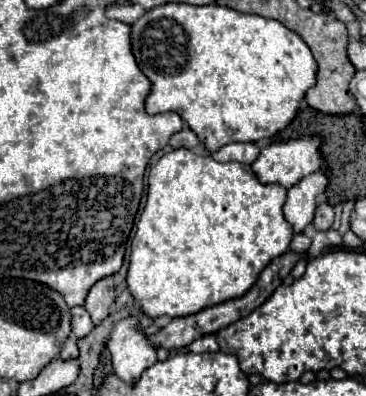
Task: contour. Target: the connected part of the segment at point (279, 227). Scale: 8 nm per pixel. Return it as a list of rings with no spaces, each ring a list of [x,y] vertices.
[[[188,148],[164,154],[148,172],[148,198],[132,238],[126,284],[148,318],[190,316],[208,306],[244,296],[272,258],[284,254],[294,236],[282,214],[286,188],[260,184],[248,164],[216,162]]]

